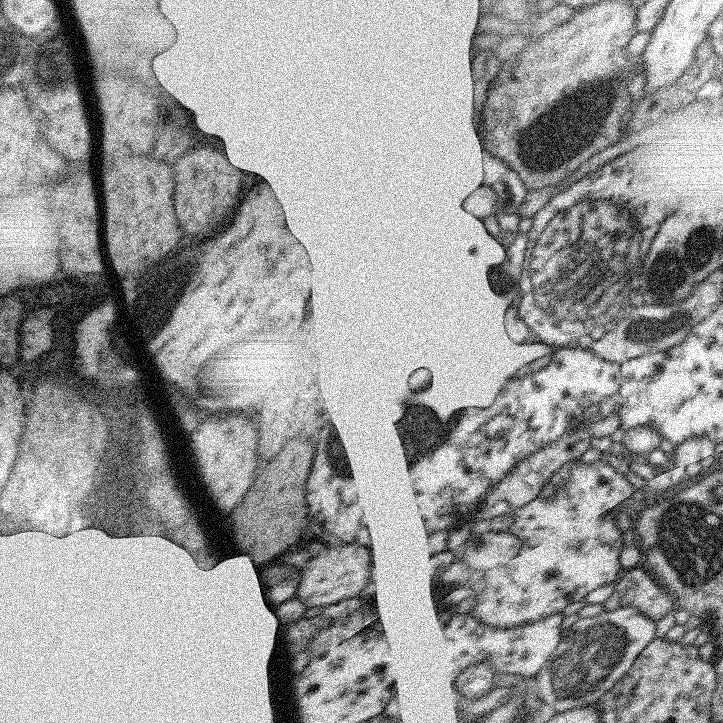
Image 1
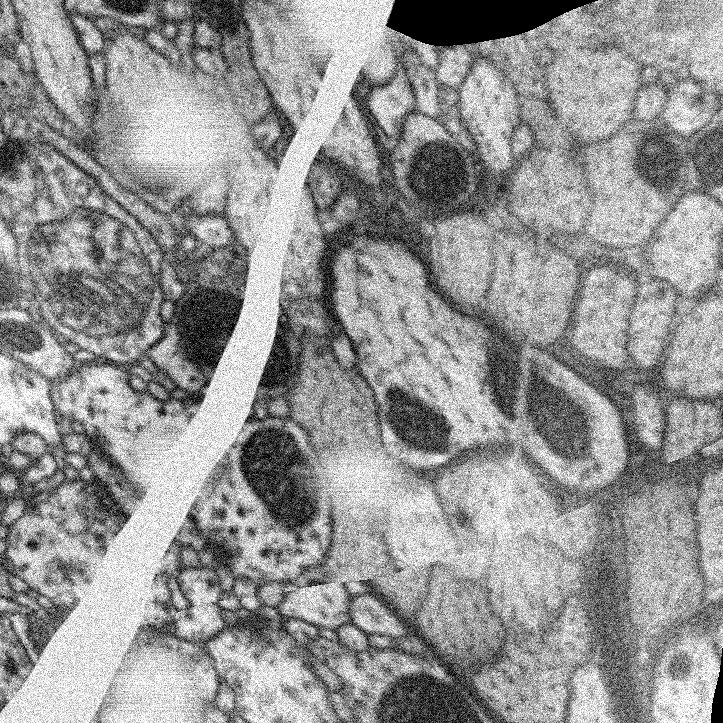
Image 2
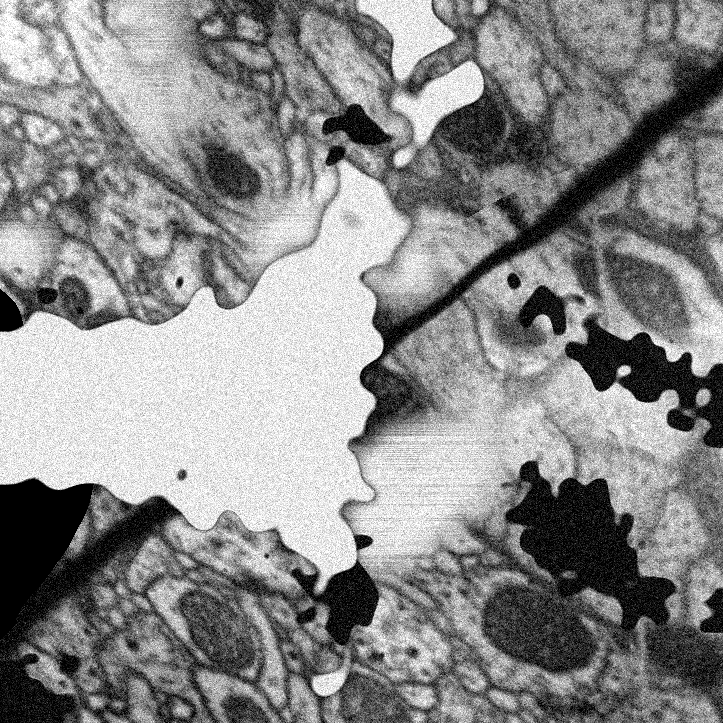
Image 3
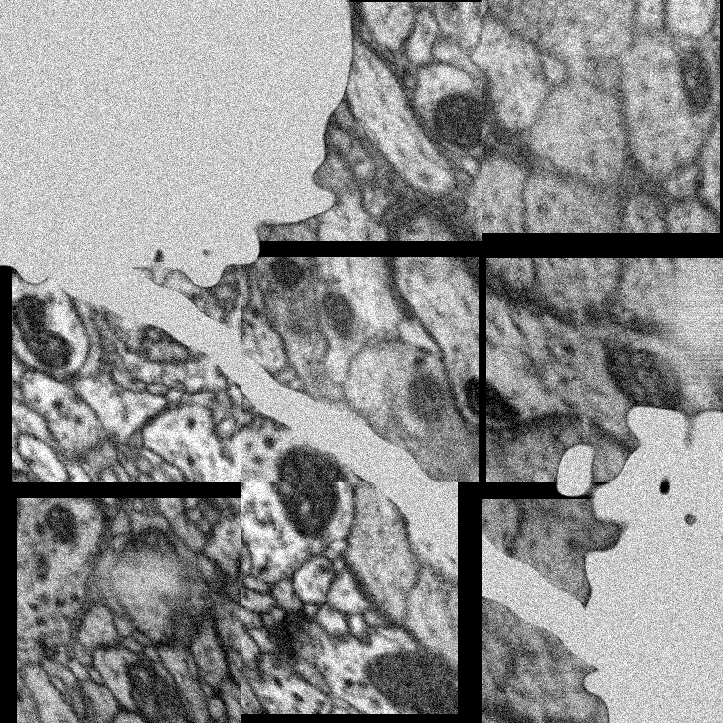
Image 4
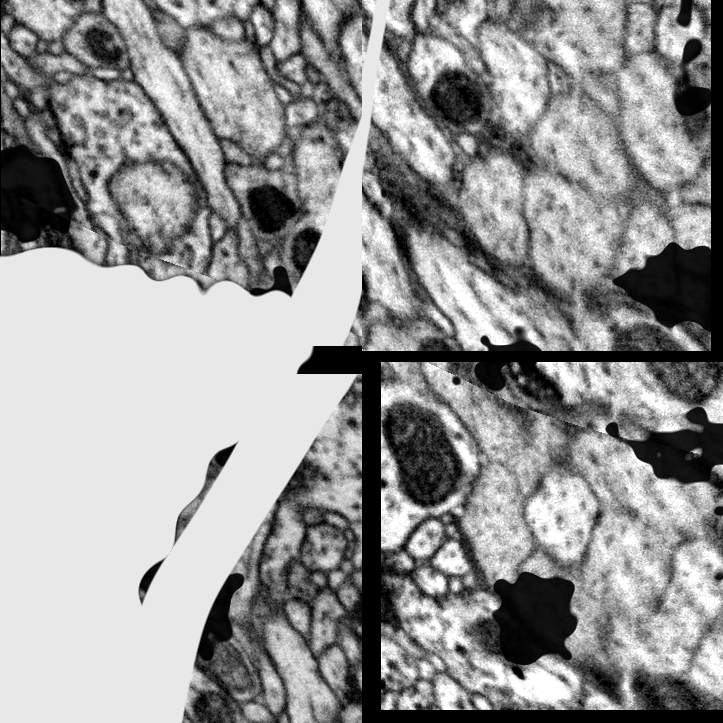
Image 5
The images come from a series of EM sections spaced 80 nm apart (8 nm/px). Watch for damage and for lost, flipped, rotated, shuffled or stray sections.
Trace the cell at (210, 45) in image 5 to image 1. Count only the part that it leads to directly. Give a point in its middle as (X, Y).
(554, 109)

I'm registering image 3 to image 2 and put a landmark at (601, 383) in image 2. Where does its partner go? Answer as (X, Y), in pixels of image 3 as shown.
(676, 239)

